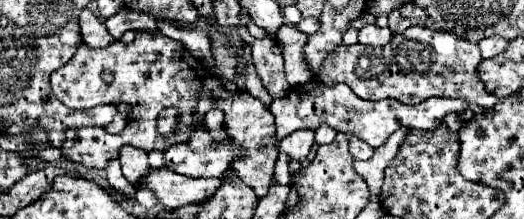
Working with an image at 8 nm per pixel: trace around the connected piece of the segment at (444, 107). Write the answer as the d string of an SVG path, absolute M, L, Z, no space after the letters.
M311 80L301 86L293 86L287 96L273 98L271 112L275 116L277 124L277 138L285 138L287 134L307 128L317 130L321 124L331 126L335 132L343 132L347 136L357 136L363 142L367 142L371 148L377 148L387 142L387 138L399 128L399 126L411 126L415 130L433 130L443 122L443 116L449 112L463 112L471 110L475 114L483 112L483 106L465 104L461 100L447 100L447 98L427 98L417 106L403 106L401 102L389 98L379 102L369 102L353 94L353 90L347 84L333 84L327 86L323 82Z

